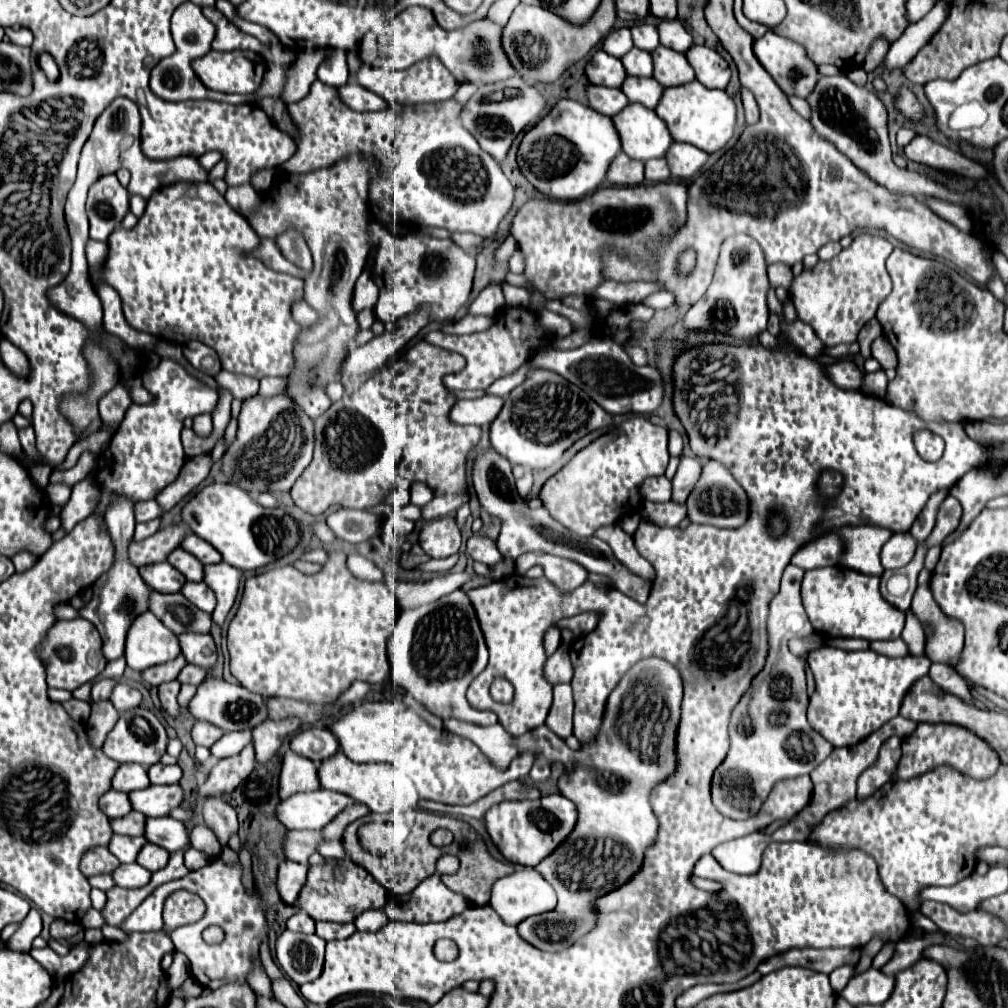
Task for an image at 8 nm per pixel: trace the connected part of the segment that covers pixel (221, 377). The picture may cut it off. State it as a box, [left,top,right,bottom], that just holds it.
[215,370,259,400]

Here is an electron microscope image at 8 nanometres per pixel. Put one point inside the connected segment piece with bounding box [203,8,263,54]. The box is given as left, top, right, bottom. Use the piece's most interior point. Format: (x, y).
(228, 37)

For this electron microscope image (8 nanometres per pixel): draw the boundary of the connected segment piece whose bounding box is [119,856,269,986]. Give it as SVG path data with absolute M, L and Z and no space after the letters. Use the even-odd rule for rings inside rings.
M217 856L207 866L199 868L199 870L193 870L193 872L189 872L187 876L183 876L179 880L173 880L173 882L167 882L167 884L159 886L131 916L127 916L121 922L119 928L125 930L125 932L159 930L163 926L163 918L161 918L163 904L165 904L167 896L173 894L175 890L193 892L193 894L201 896L203 902L207 904L207 912L197 924L187 924L187 926L181 926L181 928L171 932L171 940L175 944L175 950L183 952L191 962L191 974L203 986L213 986L213 982L217 982L217 984L229 984L229 982L247 984L249 974L255 970L255 960L261 962L259 946L263 942L267 942L269 926L267 926L267 910L265 910L265 904L263 904L259 892L255 888L249 892L243 884L243 866L241 866L241 862L225 864ZM211 924L217 924L217 926L225 928L225 940L221 944L211 946L211 944L203 942L201 932Z

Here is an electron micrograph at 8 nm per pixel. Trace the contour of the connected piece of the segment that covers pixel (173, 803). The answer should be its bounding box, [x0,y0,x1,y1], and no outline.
[129,784,183,818]

